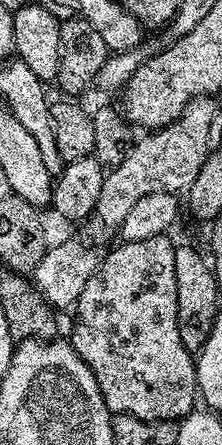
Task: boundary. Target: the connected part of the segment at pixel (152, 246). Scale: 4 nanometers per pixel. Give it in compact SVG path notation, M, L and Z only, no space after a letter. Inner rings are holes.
M164 235L154 237L153 239L137 239L136 241L123 241L119 243L116 249L111 249L100 260L93 275L89 277L89 281L85 283L84 290L73 306L75 313L75 326L71 329L69 340L71 346L77 351L77 355L81 355L81 359L93 371L93 375L97 379L97 387L101 391L101 395L105 399L107 408L112 414L124 413L125 415L133 415L142 421L173 421L178 422L180 419L192 412L197 405L197 386L195 383L195 363L196 358L181 343L181 335L177 335L177 271L173 268L173 259L177 248L176 242L170 241L170 236Z

